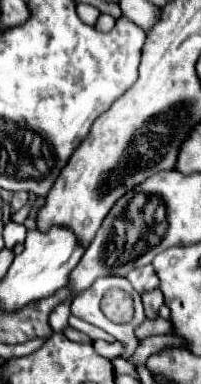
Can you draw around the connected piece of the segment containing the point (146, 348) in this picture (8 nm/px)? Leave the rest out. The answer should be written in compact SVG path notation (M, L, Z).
M171 334L152 336L152 338L142 340L142 342L138 344L138 348L136 348L134 354L128 358L128 362L130 362L134 368L138 368L140 364L146 362L146 358L148 358L150 354L158 352L158 348L162 348L162 346L180 347L182 344L184 344L182 338Z

